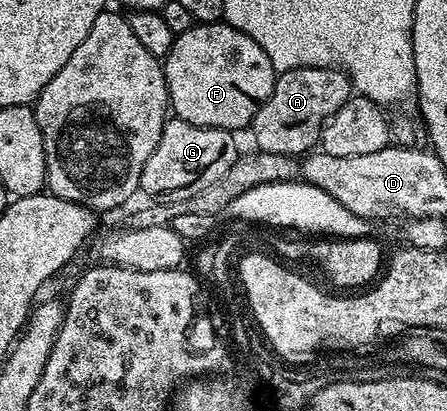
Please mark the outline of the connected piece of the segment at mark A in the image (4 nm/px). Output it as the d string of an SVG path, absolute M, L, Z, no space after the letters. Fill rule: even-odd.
M303 67L280 74L273 82L268 99L253 117L251 132L258 150L271 155L300 158L318 148L321 128L347 103L354 92L344 69L334 67Z

